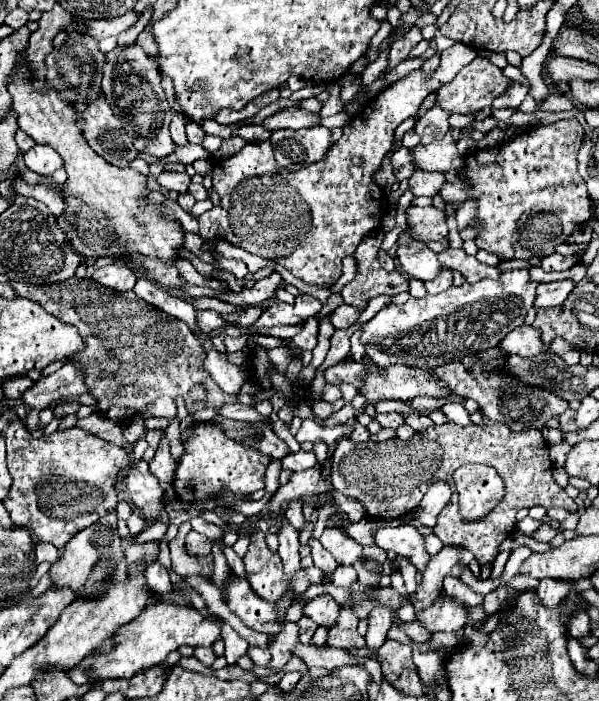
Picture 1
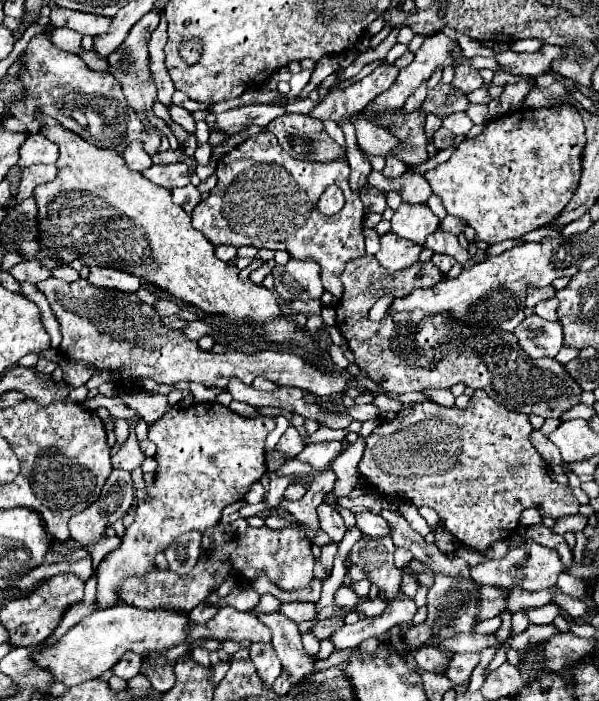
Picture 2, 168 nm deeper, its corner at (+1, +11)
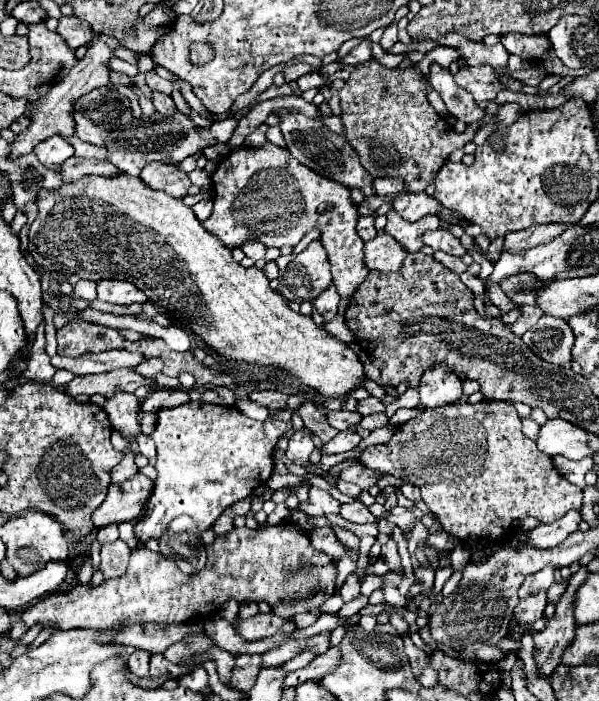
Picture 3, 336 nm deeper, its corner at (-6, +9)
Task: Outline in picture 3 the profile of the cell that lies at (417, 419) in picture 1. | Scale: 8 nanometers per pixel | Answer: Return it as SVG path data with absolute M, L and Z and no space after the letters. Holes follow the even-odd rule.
M369 396L367 400L359 400L357 412L359 412L359 414L363 414L363 416L375 414L375 412L385 412L385 404L383 404L381 400L377 400L375 396Z

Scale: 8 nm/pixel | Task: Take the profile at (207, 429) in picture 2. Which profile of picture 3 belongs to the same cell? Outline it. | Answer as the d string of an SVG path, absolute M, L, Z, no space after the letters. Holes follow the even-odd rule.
M189 402L177 408L163 408L157 412L157 426L151 434L155 446L157 446L157 480L155 488L151 492L151 498L147 500L145 514L135 524L135 538L141 546L145 546L149 540L159 540L163 536L163 530L177 518L177 516L191 516L199 532L205 532L213 526L213 522L221 516L225 508L231 504L251 496L259 486L263 486L271 474L273 474L273 452L277 440L291 430L291 422L281 420L251 420L239 410L231 406L219 406L219 404L203 404L203 402Z

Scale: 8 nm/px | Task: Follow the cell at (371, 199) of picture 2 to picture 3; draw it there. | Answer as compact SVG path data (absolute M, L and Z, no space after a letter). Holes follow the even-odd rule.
M279 110L277 114L283 120L281 122L281 132L283 132L285 140L287 140L287 150L291 152L293 158L297 158L301 164L315 170L321 176L337 180L337 182L341 182L341 184L345 184L349 188L361 188L365 192L365 196L375 196L373 176L367 174L367 170L359 162L357 152L353 150L353 146L343 136L337 136L335 132L331 132L321 120L307 118L301 112Z

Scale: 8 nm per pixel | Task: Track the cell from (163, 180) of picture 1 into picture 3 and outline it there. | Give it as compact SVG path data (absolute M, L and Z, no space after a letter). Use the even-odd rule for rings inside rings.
M163 162L147 164L141 172L141 180L147 186L155 190L163 190L173 198L183 198L187 194L187 188L191 186L191 180L183 170L171 164L163 164Z

